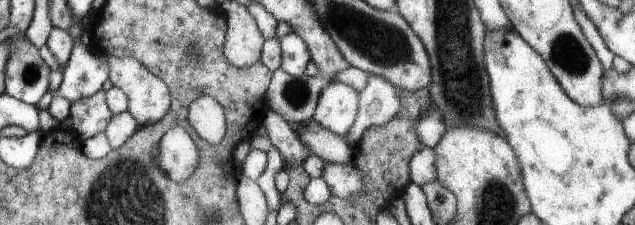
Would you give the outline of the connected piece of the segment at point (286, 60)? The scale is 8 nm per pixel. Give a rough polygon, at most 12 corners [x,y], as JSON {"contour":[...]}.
{"contour":[[294,32],[279,40],[280,72],[305,74],[311,62],[307,40]]}

